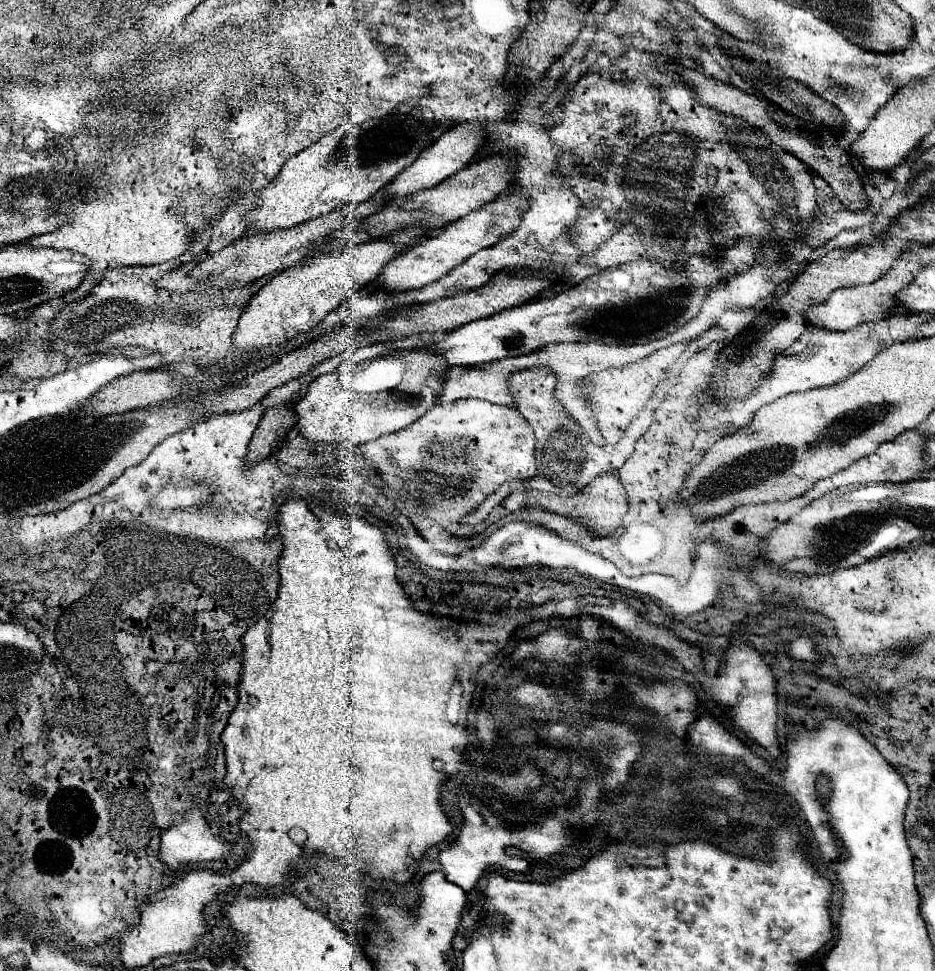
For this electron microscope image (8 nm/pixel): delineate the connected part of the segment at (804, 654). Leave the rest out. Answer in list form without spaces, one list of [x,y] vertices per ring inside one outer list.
[[[805,636],[797,638],[795,642],[791,642],[791,644],[789,644],[789,652],[791,652],[793,658],[797,658],[797,660],[805,660],[805,662],[815,662],[815,660],[819,658],[819,654],[813,650],[811,640],[805,638]]]

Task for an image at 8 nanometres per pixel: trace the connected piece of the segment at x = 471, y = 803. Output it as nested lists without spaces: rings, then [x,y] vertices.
[[[461,794],[459,796],[459,808],[463,812],[463,818],[465,818],[465,824],[461,826],[461,834],[459,834],[459,840],[449,846],[447,850],[441,852],[439,860],[441,860],[441,866],[443,866],[443,874],[447,876],[449,882],[461,886],[465,892],[473,890],[477,880],[481,878],[481,874],[487,870],[487,868],[503,868],[503,870],[509,870],[509,872],[519,872],[519,874],[527,874],[527,866],[525,866],[525,860],[521,858],[511,858],[505,854],[505,848],[509,844],[517,844],[521,840],[521,836],[529,830],[507,830],[507,826],[493,826],[493,824],[501,824],[501,820],[481,802],[473,800],[469,794]]]

